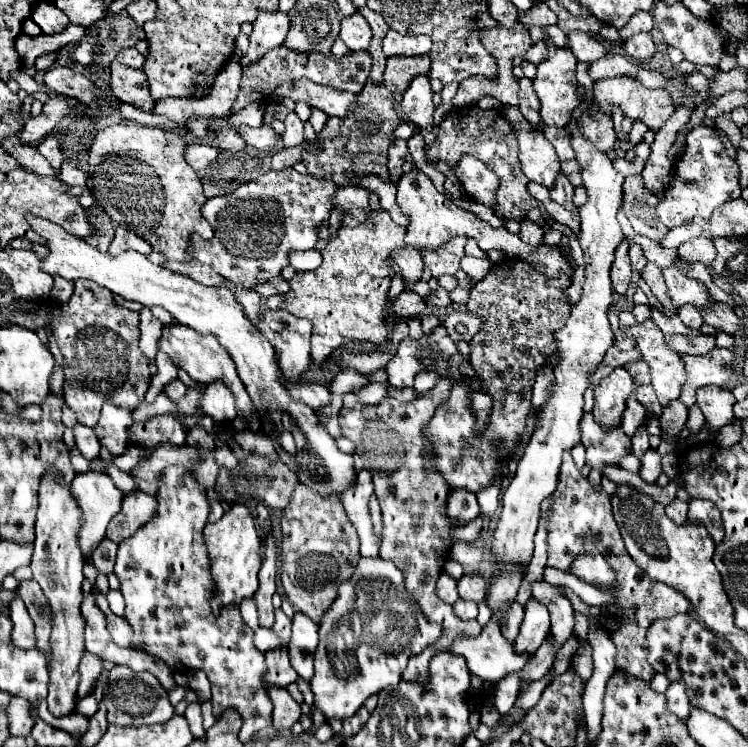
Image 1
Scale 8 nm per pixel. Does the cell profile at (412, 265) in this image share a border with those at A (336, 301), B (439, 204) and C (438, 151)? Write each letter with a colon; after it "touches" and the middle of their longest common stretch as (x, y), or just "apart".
A: touches (395, 249)
B: touches (414, 247)
C: apart

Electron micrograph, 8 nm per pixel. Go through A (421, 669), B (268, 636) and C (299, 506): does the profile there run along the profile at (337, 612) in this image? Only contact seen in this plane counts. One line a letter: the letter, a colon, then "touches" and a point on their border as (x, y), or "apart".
A: touches (412, 657)
B: apart
C: touches (338, 590)

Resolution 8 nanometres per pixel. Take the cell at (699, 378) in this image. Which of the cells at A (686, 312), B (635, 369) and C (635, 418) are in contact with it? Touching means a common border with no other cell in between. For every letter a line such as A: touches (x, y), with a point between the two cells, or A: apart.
A: apart
B: apart
C: apart

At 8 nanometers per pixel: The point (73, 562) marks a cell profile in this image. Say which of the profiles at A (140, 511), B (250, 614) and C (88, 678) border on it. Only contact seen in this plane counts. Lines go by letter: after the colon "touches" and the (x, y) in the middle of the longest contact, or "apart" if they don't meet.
A: apart
B: apart
C: touches (79, 674)

